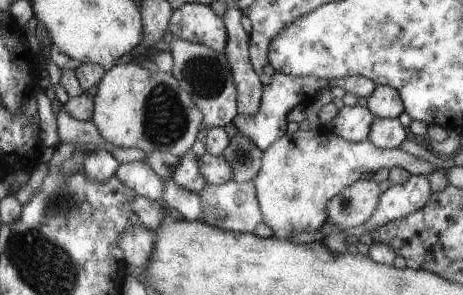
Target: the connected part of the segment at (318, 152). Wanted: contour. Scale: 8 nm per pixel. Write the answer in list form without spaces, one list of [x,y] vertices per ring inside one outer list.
[[[327,128],[285,133],[263,151],[259,174],[252,180],[263,224],[273,228],[279,239],[288,239],[291,234],[318,231],[327,222],[327,204],[334,196],[381,168],[405,168],[409,174],[425,177],[437,170],[433,164],[415,158],[401,148],[377,148],[368,140],[347,142]]]

